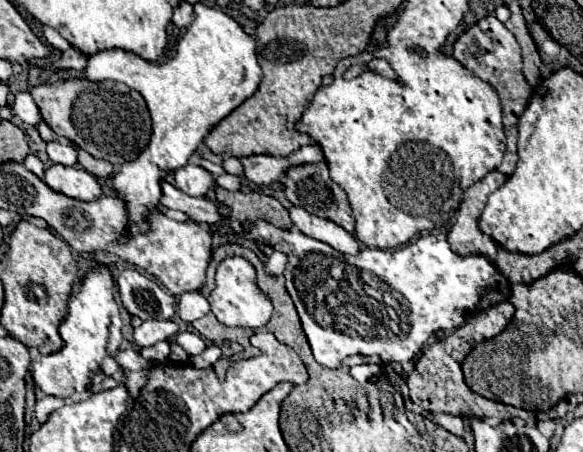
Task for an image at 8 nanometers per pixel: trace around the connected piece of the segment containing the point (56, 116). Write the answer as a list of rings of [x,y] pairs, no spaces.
[[[68,79],[52,85],[36,85],[30,93],[42,113],[42,119],[50,125],[50,129],[56,135],[72,139],[92,157],[104,159],[114,167],[134,161],[150,143],[152,123],[146,101],[138,91],[122,83],[116,81],[94,83],[86,79]]]

